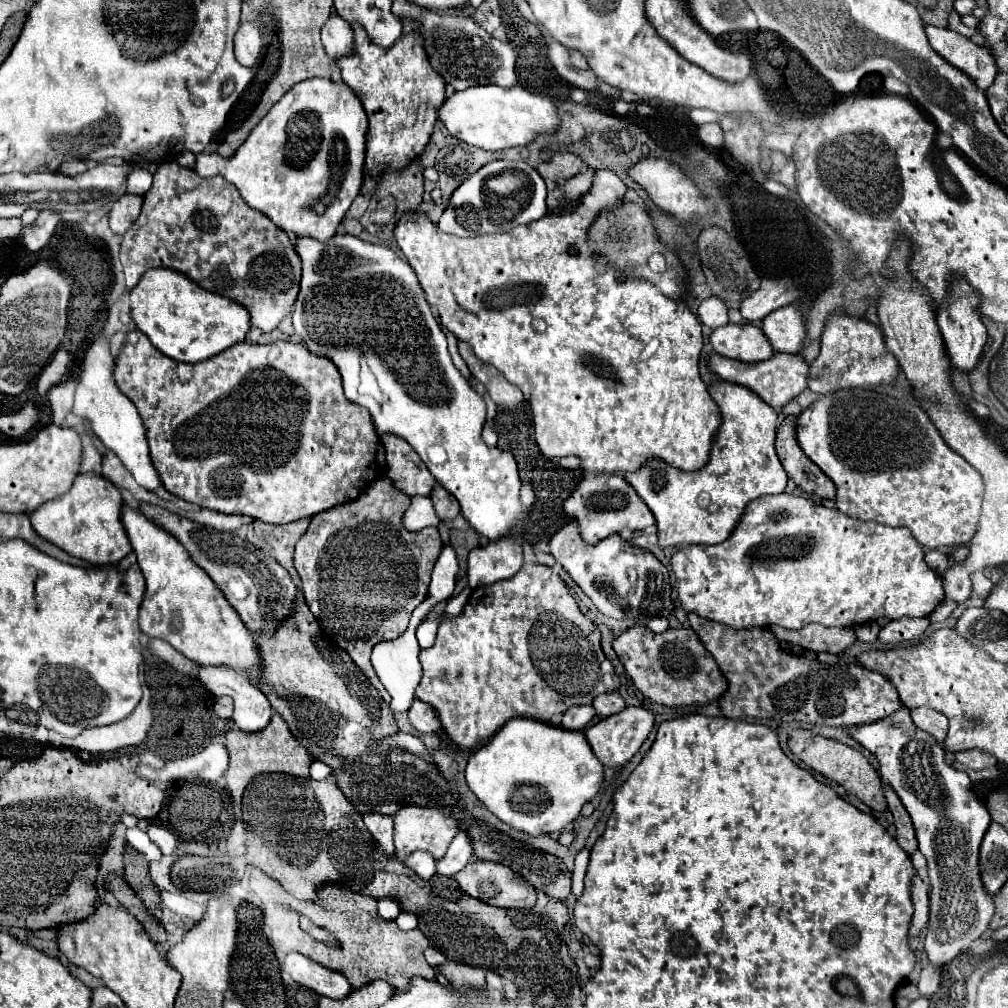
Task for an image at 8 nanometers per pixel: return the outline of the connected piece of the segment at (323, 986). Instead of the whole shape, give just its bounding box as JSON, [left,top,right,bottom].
[281,953,352,999]

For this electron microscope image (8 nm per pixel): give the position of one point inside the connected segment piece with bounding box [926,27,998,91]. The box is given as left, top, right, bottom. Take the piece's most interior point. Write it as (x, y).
(975, 61)

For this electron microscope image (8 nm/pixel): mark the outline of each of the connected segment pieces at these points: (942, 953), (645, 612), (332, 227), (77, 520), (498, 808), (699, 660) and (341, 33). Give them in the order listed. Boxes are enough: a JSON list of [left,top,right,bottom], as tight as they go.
[[848,707,994,965],[548,523,678,619],[194,79,368,241],[28,473,132,565],[466,717,604,835],[612,625,728,707],[322,13,354,59]]

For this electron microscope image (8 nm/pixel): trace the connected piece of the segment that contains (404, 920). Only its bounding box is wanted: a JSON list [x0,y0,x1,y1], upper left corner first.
[396,911,418,931]

